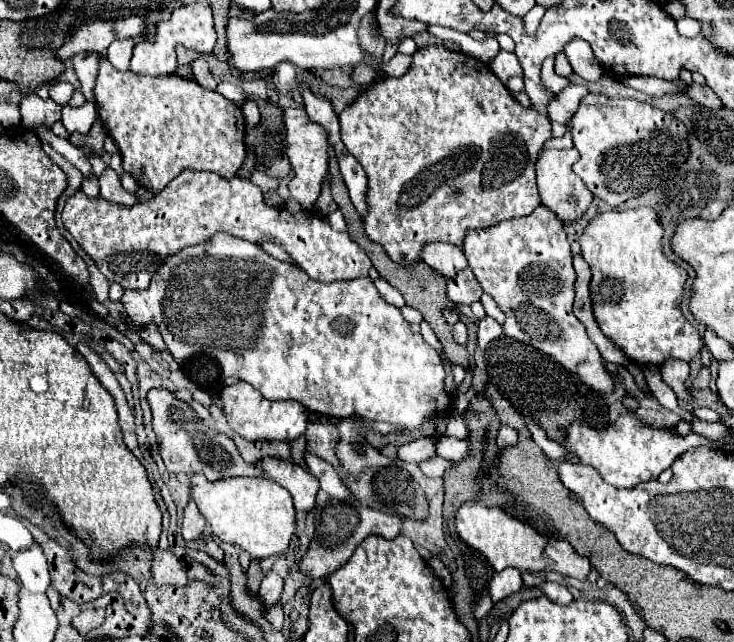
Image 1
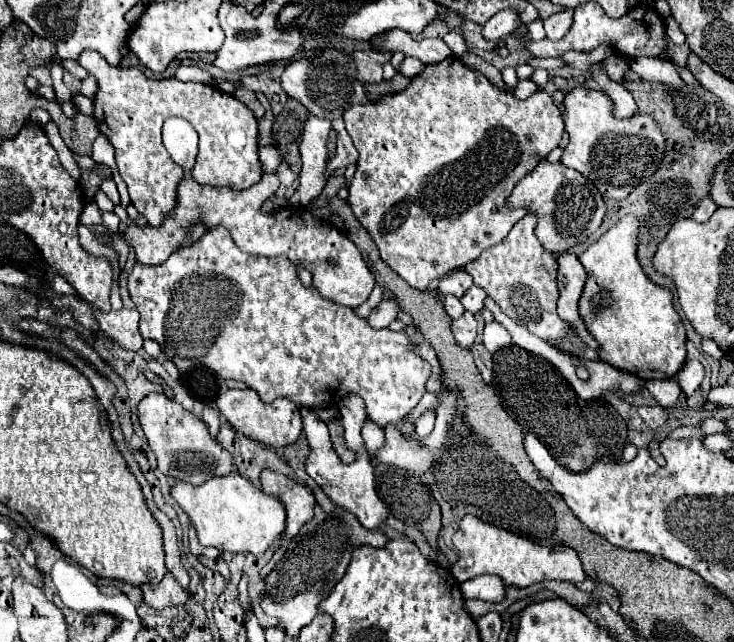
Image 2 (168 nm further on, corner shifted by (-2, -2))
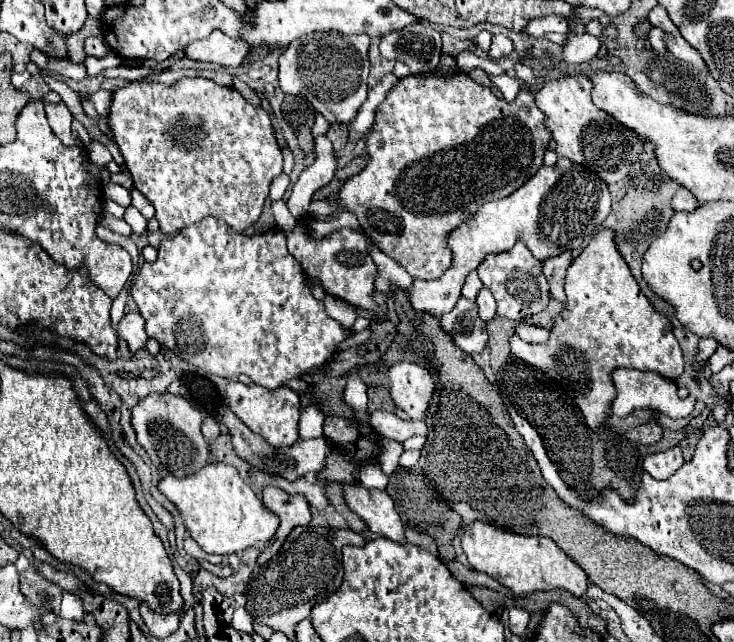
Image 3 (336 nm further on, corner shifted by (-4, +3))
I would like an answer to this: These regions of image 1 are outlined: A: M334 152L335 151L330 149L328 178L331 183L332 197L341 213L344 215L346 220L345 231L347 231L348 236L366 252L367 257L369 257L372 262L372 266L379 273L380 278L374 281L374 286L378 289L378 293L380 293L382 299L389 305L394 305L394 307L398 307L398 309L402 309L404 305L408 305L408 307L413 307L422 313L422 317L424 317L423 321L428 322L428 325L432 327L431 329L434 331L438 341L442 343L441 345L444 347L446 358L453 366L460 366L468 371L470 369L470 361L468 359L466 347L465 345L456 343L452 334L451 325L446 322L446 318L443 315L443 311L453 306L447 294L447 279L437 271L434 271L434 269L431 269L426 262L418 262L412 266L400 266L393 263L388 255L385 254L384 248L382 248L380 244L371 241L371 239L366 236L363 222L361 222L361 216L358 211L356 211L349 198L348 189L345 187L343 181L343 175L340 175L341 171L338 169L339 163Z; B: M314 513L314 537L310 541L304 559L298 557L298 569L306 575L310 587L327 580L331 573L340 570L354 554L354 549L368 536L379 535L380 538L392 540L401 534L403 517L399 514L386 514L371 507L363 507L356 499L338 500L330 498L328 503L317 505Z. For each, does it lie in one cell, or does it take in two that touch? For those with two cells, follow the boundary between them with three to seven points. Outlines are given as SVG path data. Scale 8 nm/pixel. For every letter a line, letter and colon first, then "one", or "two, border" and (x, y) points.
A: two, border (380, 278), (391, 284), (401, 294), (406, 304)
B: one

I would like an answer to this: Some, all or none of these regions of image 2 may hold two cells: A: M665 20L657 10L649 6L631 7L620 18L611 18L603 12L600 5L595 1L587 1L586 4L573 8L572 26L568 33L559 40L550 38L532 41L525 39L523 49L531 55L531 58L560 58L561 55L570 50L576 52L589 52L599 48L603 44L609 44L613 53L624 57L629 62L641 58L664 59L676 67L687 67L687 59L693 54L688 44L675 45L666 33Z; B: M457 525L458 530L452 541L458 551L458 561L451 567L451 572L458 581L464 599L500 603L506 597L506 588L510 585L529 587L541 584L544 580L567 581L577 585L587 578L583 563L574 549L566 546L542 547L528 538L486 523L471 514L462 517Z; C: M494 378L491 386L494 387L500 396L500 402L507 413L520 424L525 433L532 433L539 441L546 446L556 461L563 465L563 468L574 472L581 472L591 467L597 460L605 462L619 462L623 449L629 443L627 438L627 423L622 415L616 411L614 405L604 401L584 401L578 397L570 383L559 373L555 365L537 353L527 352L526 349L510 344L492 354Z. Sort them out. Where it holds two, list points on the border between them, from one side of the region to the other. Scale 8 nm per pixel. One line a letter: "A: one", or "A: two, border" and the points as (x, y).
A: one
B: two, border (459, 584), (466, 579), (489, 573), (498, 576), (506, 586)
C: one

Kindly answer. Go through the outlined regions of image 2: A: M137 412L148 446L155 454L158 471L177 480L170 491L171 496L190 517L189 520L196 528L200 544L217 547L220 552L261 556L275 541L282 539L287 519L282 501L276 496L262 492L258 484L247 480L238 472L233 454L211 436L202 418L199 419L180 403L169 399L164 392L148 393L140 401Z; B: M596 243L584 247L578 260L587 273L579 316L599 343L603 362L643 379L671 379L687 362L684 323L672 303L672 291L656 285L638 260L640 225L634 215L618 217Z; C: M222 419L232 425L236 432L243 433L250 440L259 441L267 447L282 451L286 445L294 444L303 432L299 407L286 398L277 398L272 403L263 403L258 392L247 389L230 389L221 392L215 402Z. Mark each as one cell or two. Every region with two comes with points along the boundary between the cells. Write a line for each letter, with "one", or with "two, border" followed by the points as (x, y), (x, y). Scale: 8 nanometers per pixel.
A: two, border (237, 472), (211, 476), (198, 484), (177, 482)
B: one
C: one

